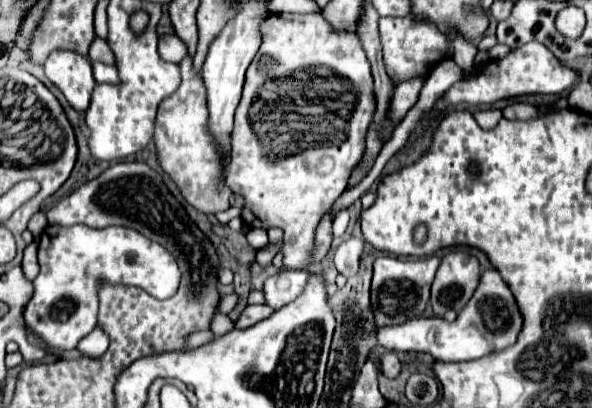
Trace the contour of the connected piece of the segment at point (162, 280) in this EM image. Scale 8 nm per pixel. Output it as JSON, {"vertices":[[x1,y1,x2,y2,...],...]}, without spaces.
{"vertices":[[50,225,46,227,46,231,42,233,40,237,40,247,38,247,38,261,40,261,40,273,38,277,34,279,34,295,30,299,30,303,26,305,24,309,24,319,26,319,26,325,50,347,48,351,70,351,70,349,76,349,78,341,84,339,94,327,96,327,96,321,98,321,98,279,106,279,110,283,124,283,124,285,134,285,134,287,140,287,144,289,146,293,150,293,152,297,156,299,168,299,172,297,176,291,178,291,178,281,180,281,180,269,178,269,178,263,176,263,176,257,164,249,162,245,158,245,156,241,150,241,148,237,144,237,142,233,134,231,134,229,128,229,128,227,104,227,104,229,92,229,92,227,86,227,86,225,72,225,72,227,56,227,56,225]]}

